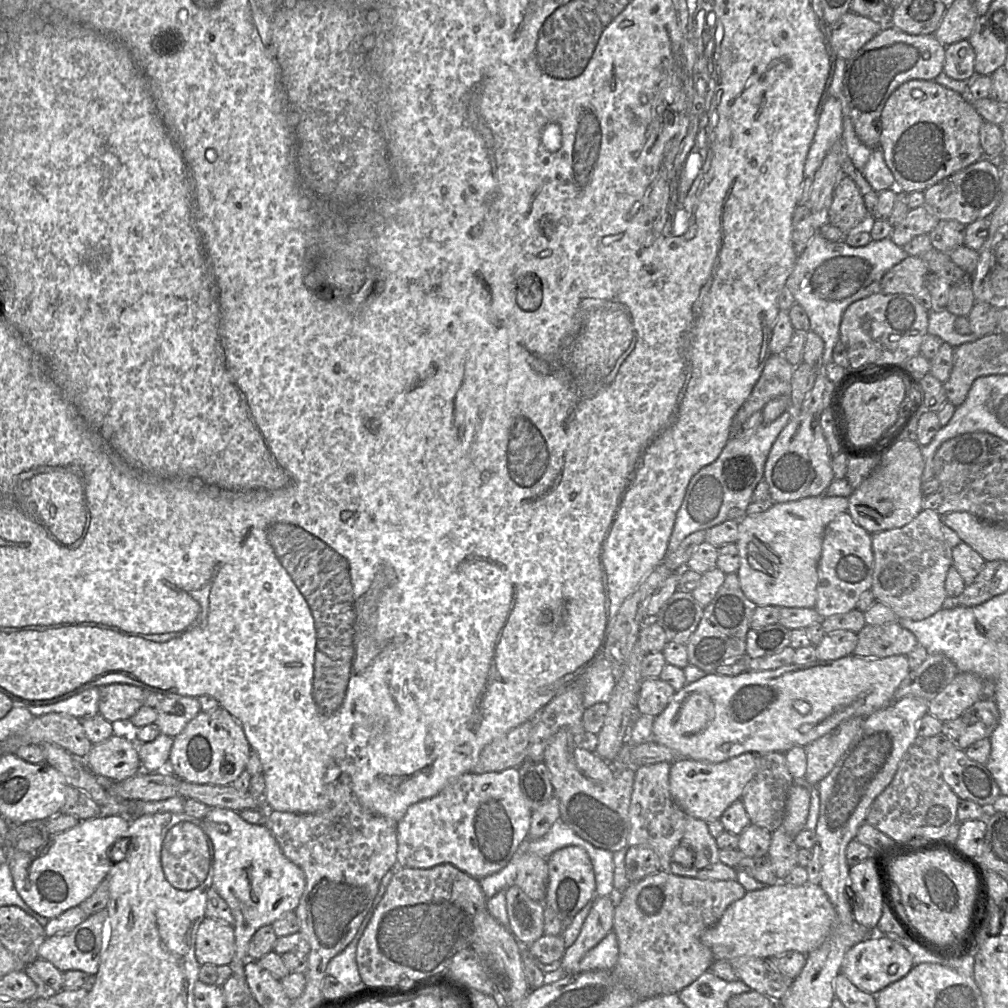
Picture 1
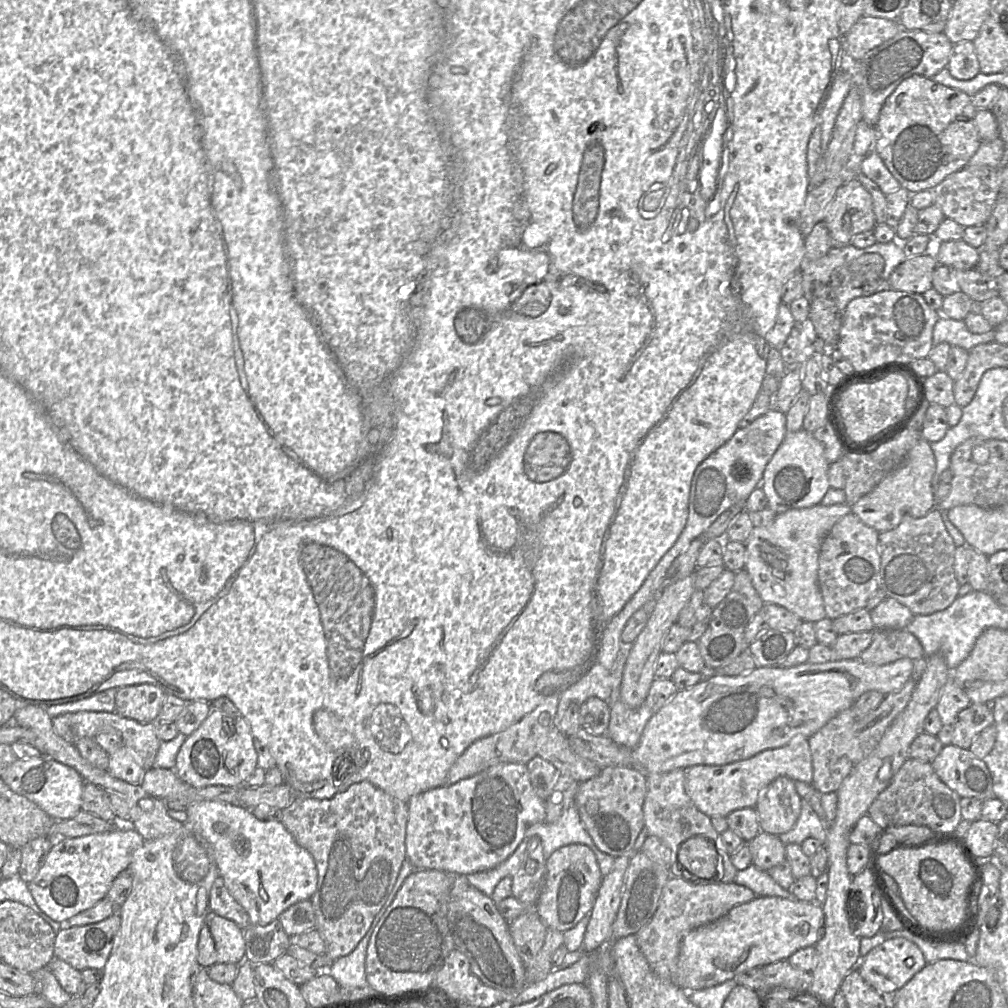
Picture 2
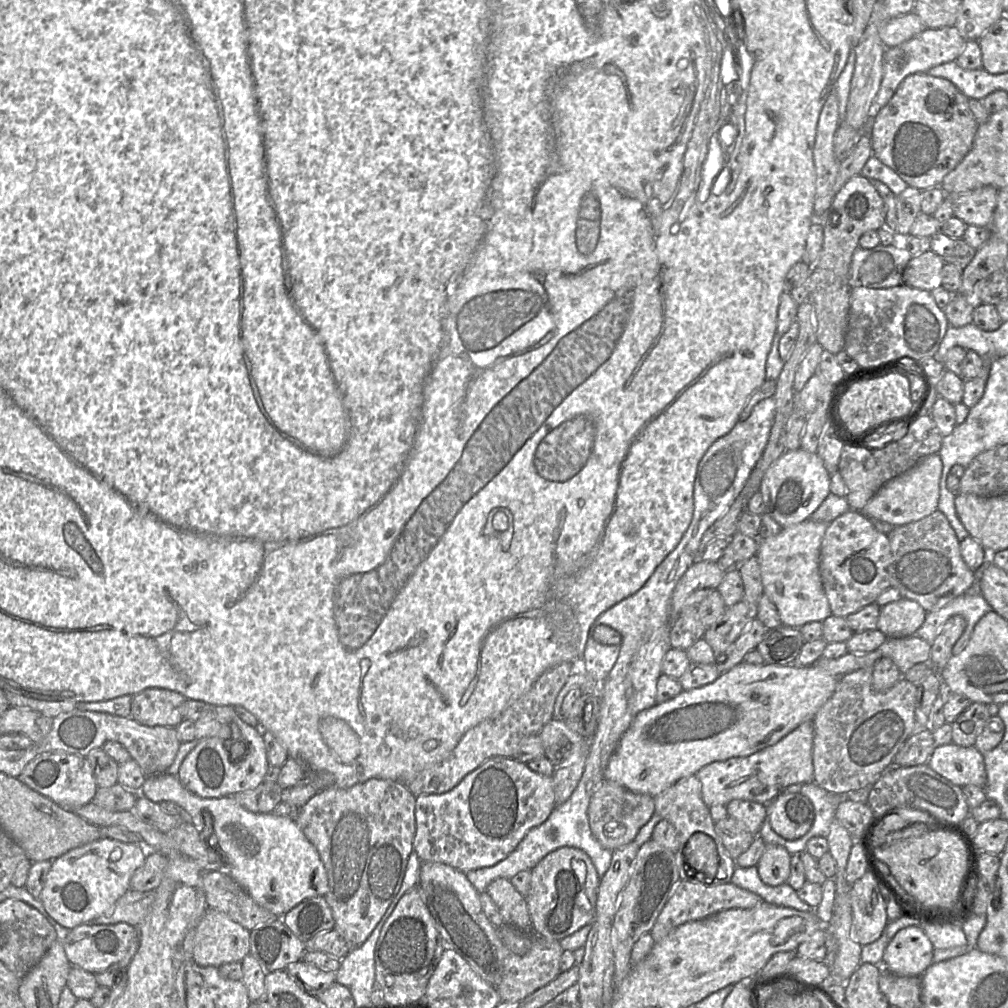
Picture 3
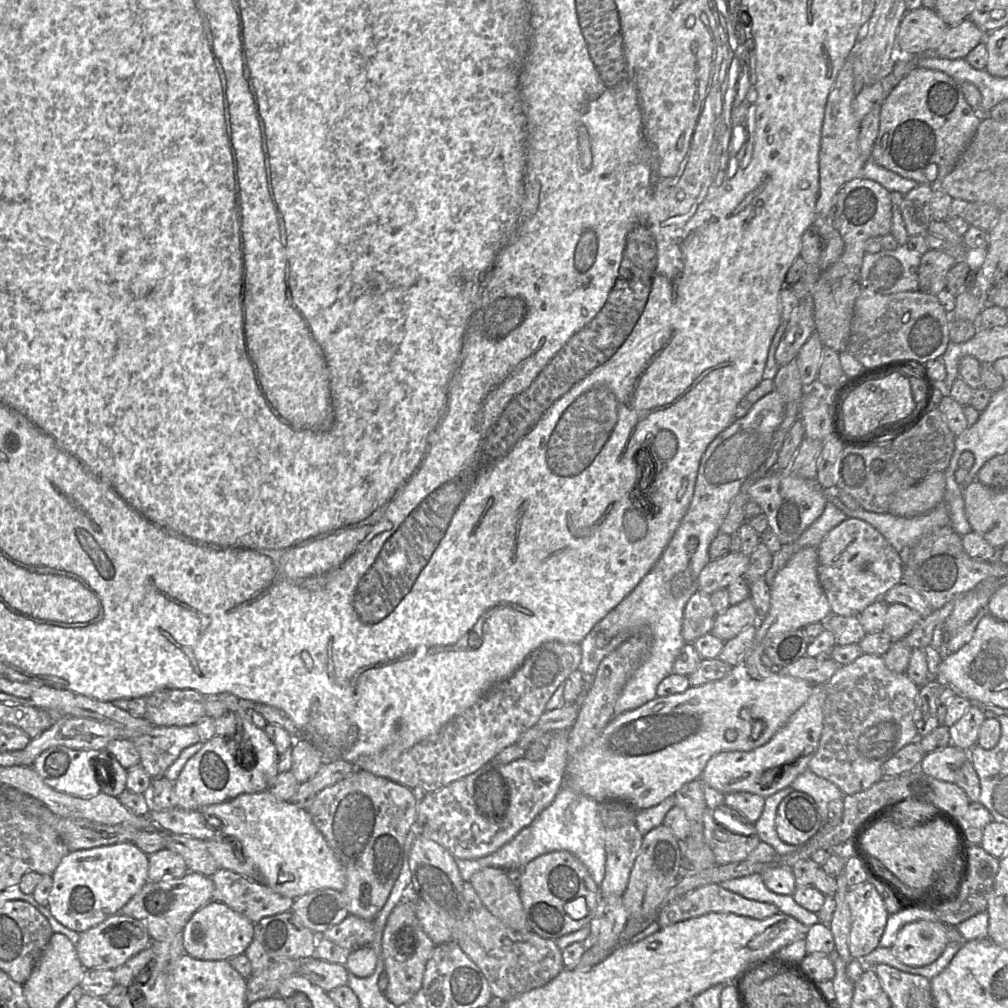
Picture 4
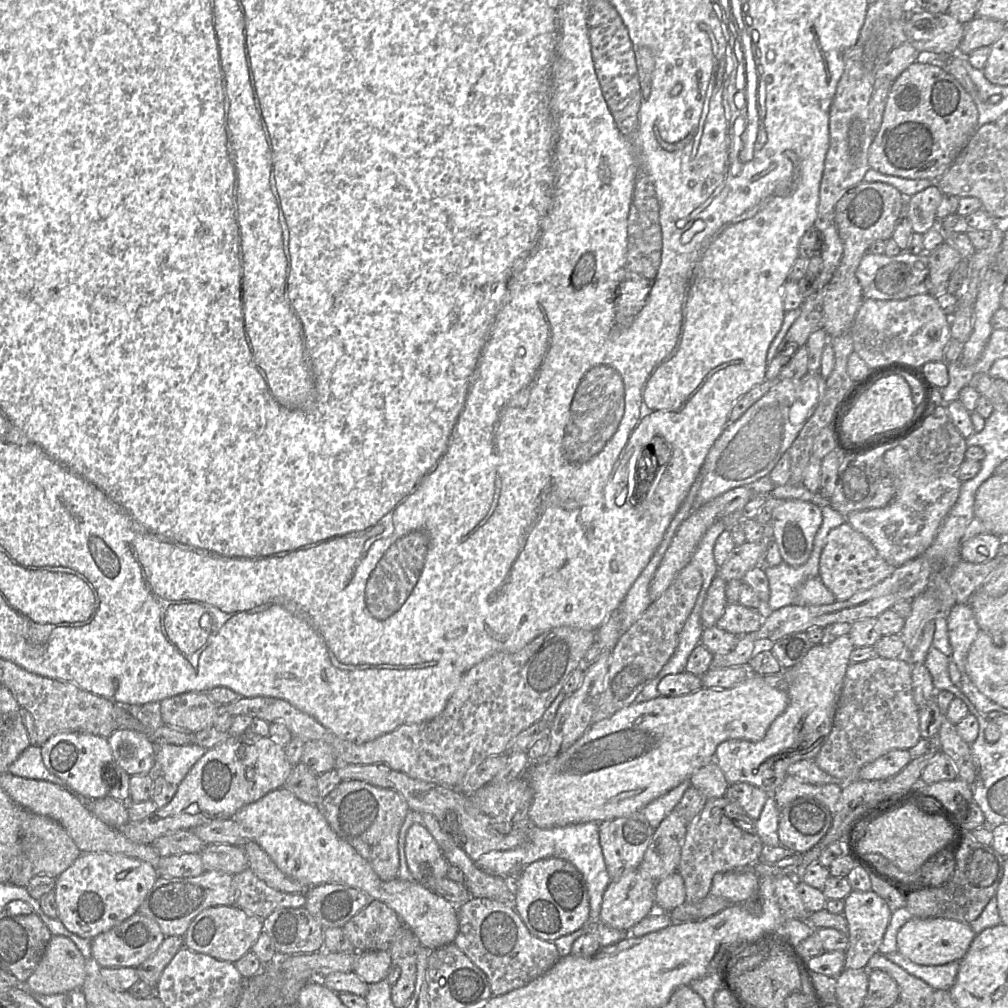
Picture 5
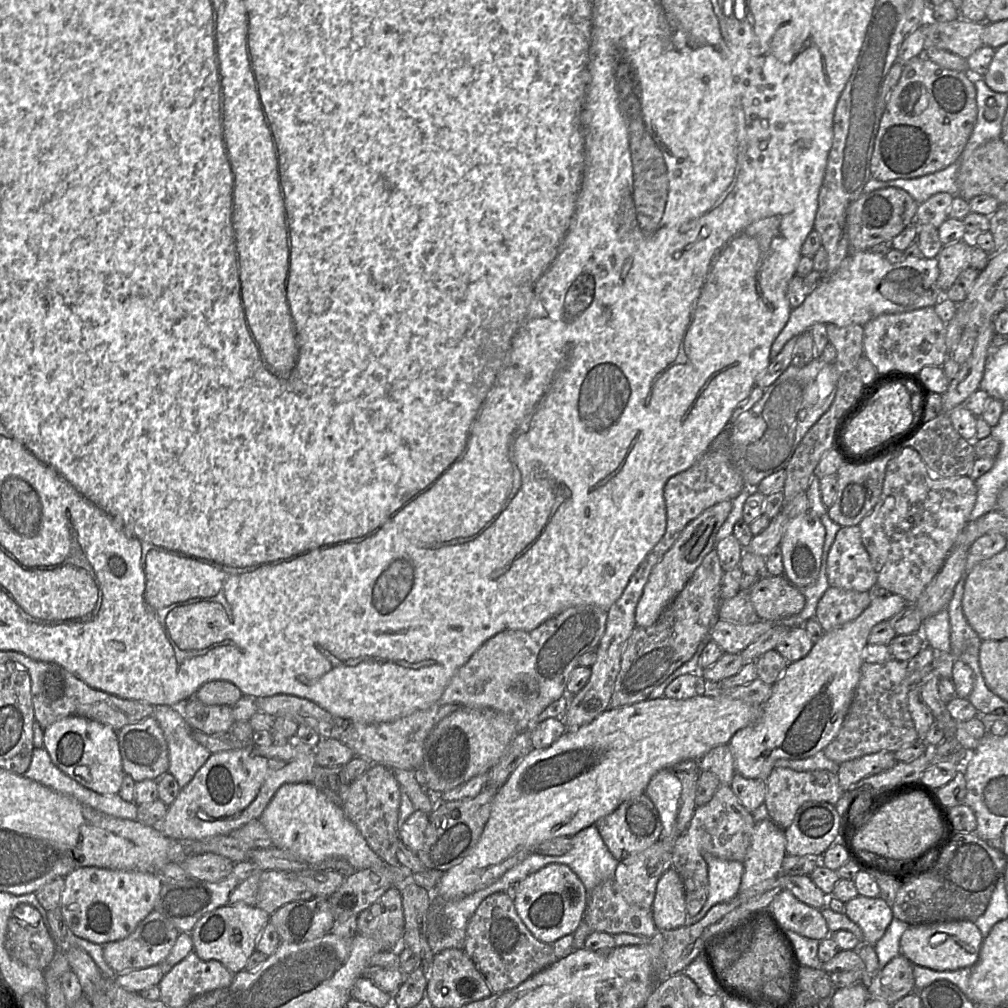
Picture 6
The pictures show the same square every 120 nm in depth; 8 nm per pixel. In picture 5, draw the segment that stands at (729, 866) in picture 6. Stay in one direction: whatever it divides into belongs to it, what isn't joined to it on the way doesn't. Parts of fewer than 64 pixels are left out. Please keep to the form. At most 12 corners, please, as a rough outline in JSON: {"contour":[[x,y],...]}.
{"contour":[[753,871],[713,876],[708,894],[730,903],[756,902]]}

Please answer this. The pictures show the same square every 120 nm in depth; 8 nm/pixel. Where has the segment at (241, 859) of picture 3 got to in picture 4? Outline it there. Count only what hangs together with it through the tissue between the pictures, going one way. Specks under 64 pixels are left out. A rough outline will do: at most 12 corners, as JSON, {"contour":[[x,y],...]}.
{"contour":[[269,792],[203,807],[263,883],[295,900],[345,889],[306,809]]}

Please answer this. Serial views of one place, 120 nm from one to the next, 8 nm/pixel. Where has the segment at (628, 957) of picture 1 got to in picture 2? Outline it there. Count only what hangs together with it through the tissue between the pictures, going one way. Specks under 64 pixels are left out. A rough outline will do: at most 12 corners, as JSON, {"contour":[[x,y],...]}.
{"contour":[[671,876],[636,943],[671,981],[693,929],[756,895],[735,882],[698,885]]}

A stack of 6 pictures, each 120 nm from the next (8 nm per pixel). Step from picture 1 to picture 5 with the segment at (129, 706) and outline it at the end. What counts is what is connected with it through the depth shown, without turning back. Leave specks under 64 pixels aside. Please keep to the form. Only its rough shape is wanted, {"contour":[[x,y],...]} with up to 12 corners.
{"contour":[[206,692],[159,703],[164,724],[193,733],[212,728],[219,707]]}

